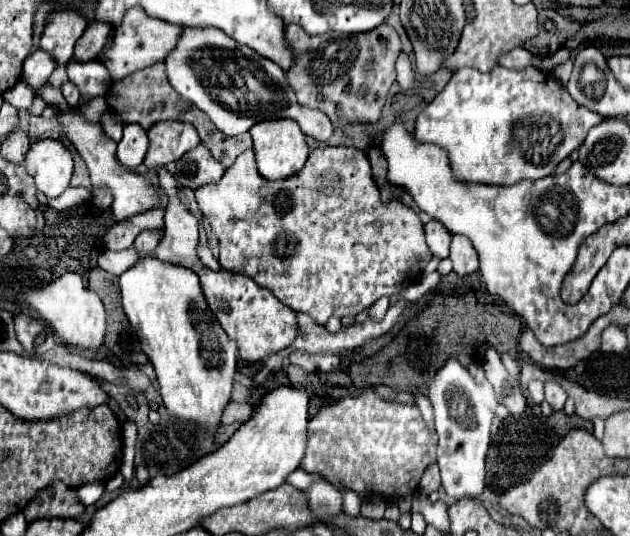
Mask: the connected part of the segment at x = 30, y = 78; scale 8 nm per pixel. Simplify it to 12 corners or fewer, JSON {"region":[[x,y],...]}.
{"region":[[36,49],[24,61],[24,83],[38,89],[56,69],[50,53]]}

